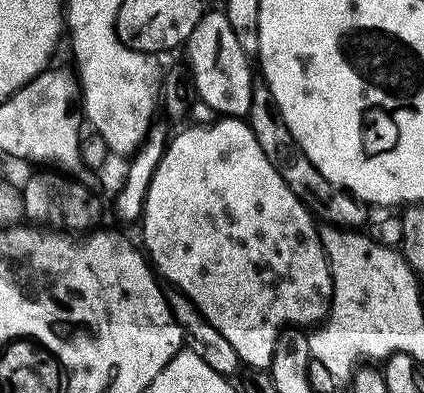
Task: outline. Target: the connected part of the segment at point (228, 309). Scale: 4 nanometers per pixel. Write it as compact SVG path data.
M224 115L219 119L213 119L208 125L192 123L189 126L189 129L182 130L169 145L163 146L160 159L155 162L153 168L156 170L153 171L148 185L146 181L142 202L145 245L143 248L146 250L155 272L165 282L168 280L172 287L185 293L192 300L194 307L198 307L201 315L230 342L230 347L234 347L241 362L249 370L268 371L272 367L274 343L278 339L281 329L285 327L316 327L327 317L328 307L332 303L332 273L328 270L328 256L325 255L324 247L320 243L317 222L307 207L296 198L294 191L290 191L290 187L286 187L286 183L282 179L282 175L278 175L274 163L270 163L270 159L266 159L262 147L258 147L258 139L254 139L254 131L248 126L247 120Z

